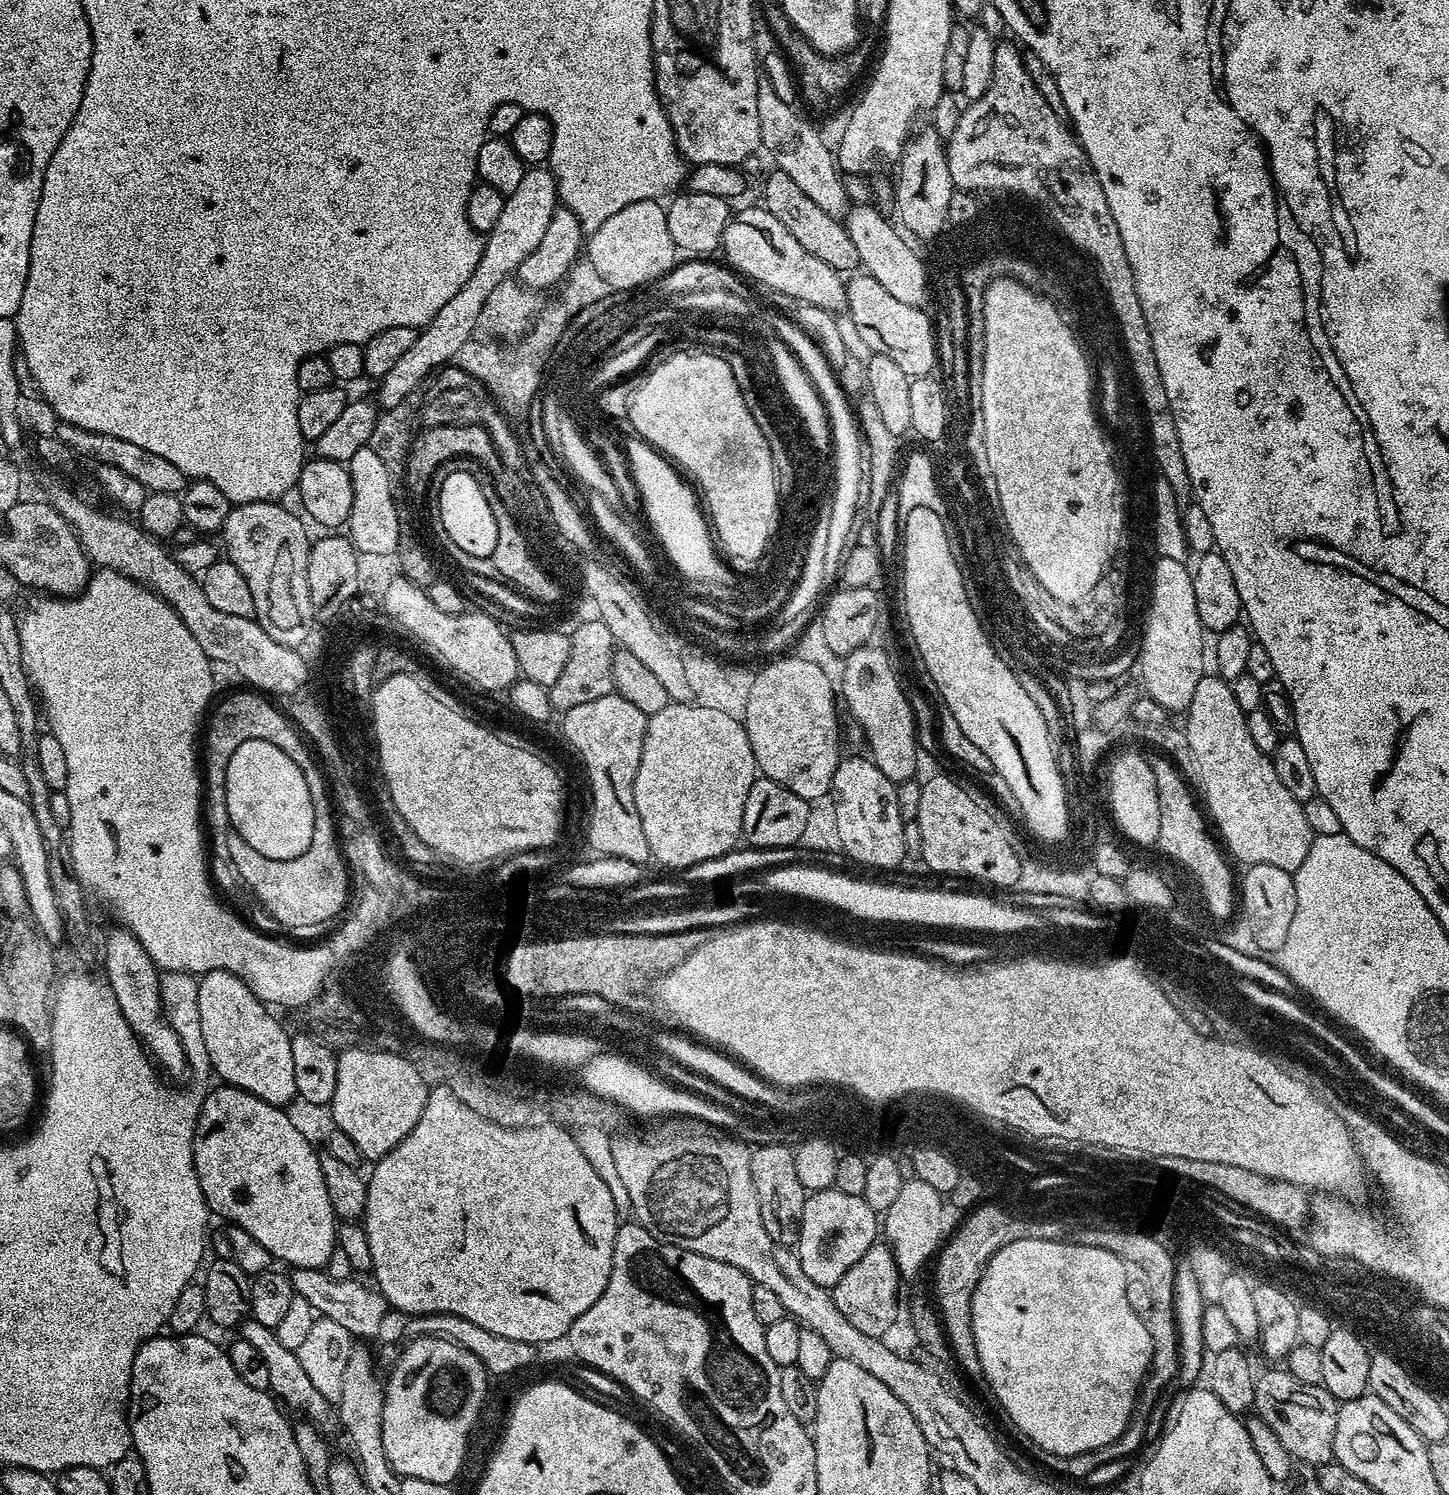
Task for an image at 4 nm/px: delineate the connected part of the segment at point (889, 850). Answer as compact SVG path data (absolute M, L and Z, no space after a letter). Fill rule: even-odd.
M845 757L835 770L830 793L834 804L834 830L844 855L883 871L905 863L904 820L898 811L896 785L871 759L864 758Z

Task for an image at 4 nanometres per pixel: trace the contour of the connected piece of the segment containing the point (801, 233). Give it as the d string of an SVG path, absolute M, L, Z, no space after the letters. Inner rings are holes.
M772 170L765 178L762 206L767 212L774 214L774 218L778 218L778 222L782 222L786 230L790 230L790 235L802 246L802 250L814 254L814 258L822 258L822 262L826 262L826 266L830 266L835 272L852 274L861 267L858 250L854 242L850 242L843 223L837 217L818 210L818 206L814 206L814 202L810 202L810 198L806 198L806 194L802 194L798 185L784 172Z

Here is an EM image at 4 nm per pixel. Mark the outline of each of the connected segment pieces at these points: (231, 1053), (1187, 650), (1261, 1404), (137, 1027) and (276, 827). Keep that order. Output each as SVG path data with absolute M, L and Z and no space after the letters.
M214 970L203 973L198 980L198 1015L202 1018L202 1038L206 1042L206 1054L212 1063L211 1071L221 1076L225 1085L241 1088L262 1102L277 1106L288 1106L297 1099L294 1082L294 1054L292 1036L268 1012L264 1001L259 1000L250 990L250 986L233 972Z
M1161 557L1154 567L1152 625L1143 626L1144 641L1138 650L1138 670L1144 679L1143 691L1169 714L1187 713L1194 689L1205 676L1204 639L1206 633L1194 606L1194 586L1189 565L1184 560Z
M1276 1366L1273 1372L1259 1373L1254 1390L1254 1412L1261 1416L1270 1430L1278 1434L1282 1446L1292 1455L1293 1461L1302 1460L1311 1466L1333 1463L1334 1426L1338 1426L1340 1404L1323 1384L1298 1382L1294 1374Z
M116 926L104 940L104 970L126 1022L144 1045L149 1057L158 1065L159 1071L169 1072L172 1076L185 1075L188 1072L188 1059L184 1044L164 1016L164 1002L160 999L161 973L150 954L146 954L146 950L142 950L140 943L123 927Z
M261 740L242 742L238 750L234 750L226 770L226 806L229 810L229 822L235 835L240 836L258 854L275 860L296 860L310 846L310 838L314 838L314 802L310 798L310 786L306 778L302 778L302 770L278 746Z

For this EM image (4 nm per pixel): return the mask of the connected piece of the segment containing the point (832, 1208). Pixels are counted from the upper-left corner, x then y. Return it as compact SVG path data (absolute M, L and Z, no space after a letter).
M827 1188L821 1192L813 1192L805 1199L802 1218L800 1219L800 1237L797 1238L794 1251L802 1262L802 1270L806 1270L806 1278L810 1282L818 1282L818 1286L831 1290L866 1254L866 1250L878 1240L878 1214L865 1202L863 1196L842 1194L835 1188Z

